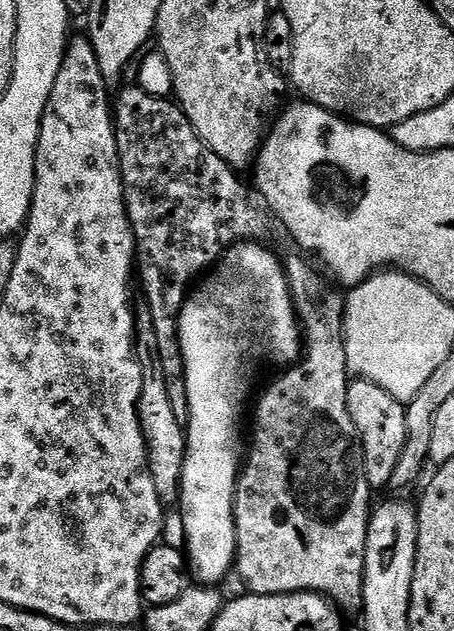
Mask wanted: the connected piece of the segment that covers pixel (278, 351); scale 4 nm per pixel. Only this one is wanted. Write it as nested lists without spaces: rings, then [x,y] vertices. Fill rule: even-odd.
[[[260,242],[236,243],[186,296],[177,320],[177,338],[187,384],[187,448],[185,465],[181,469],[177,514],[183,518],[185,525],[185,558],[190,578],[199,585],[219,585],[230,571],[232,574],[237,563],[235,480],[239,478],[241,456],[245,451],[243,410],[247,407],[247,394],[251,391],[247,370],[258,363],[290,365],[301,358],[301,328],[291,301],[284,264],[278,263]]]

